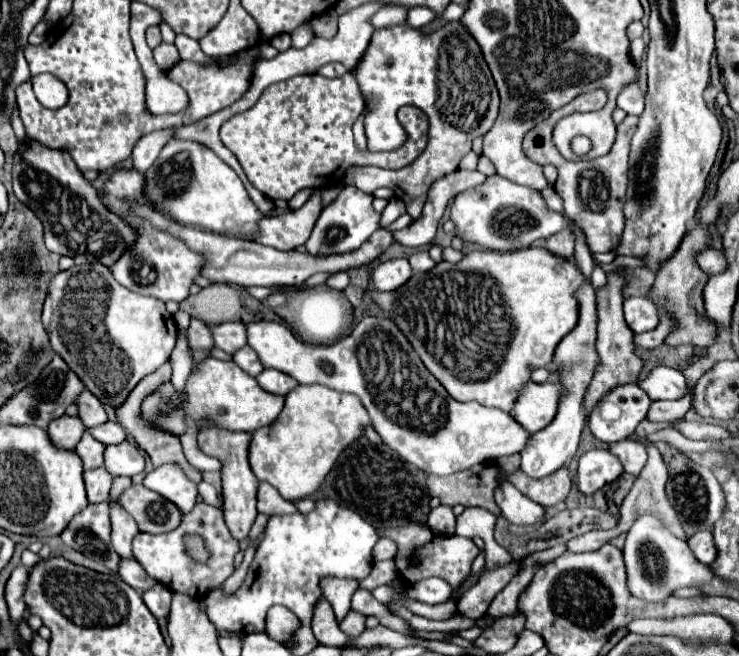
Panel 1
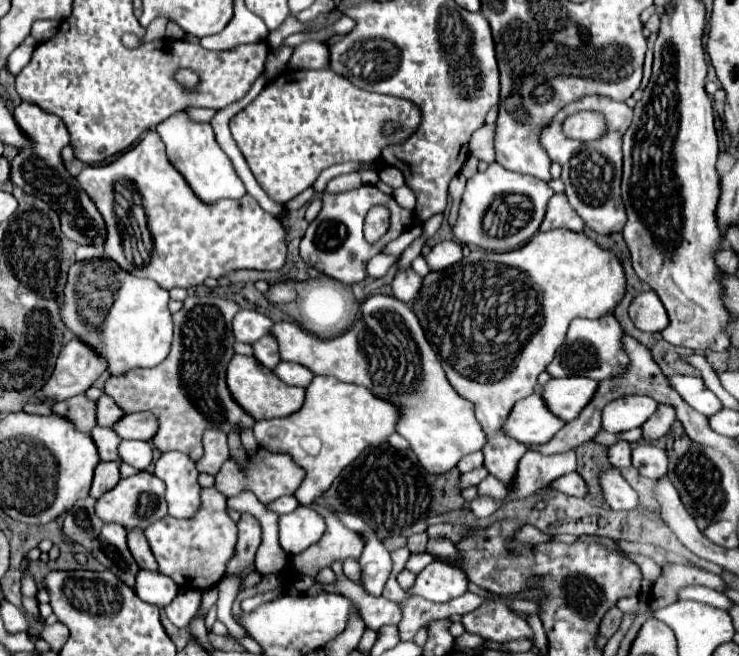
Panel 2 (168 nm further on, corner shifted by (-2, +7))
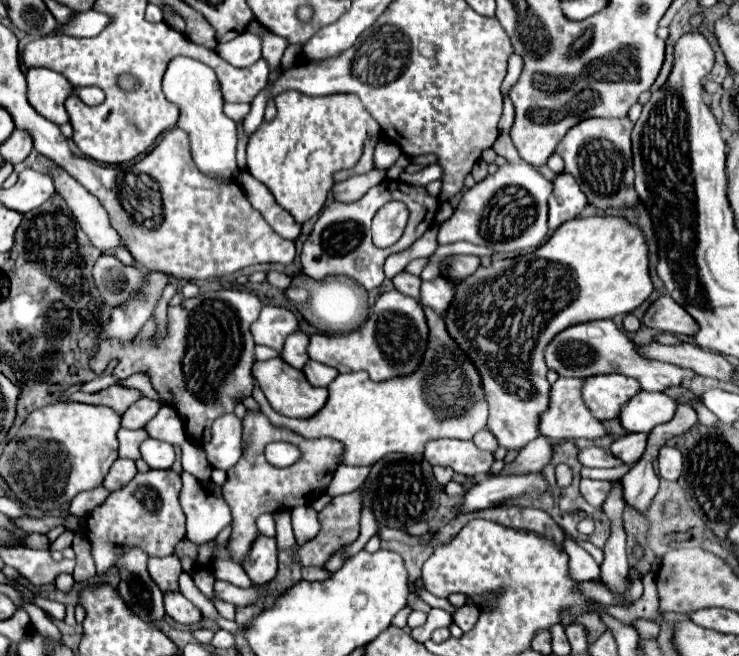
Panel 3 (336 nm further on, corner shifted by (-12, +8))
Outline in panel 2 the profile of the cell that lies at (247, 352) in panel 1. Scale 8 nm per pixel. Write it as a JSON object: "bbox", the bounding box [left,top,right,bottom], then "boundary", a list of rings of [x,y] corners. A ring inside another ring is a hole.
{"bbox":[252,335,280,369],"boundary":[[[266,335],[262,339],[258,339],[256,343],[252,343],[252,349],[254,349],[254,357],[266,365],[268,369],[274,369],[274,365],[280,363],[280,357],[278,357],[278,345],[274,341],[274,337]]]}

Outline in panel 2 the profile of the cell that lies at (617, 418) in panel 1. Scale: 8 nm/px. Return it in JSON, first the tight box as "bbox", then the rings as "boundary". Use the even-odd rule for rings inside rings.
{"bbox":[602,395,658,433],"boundary":[[[648,395],[618,397],[602,409],[602,429],[608,433],[622,433],[640,427],[656,407],[658,403]]]}

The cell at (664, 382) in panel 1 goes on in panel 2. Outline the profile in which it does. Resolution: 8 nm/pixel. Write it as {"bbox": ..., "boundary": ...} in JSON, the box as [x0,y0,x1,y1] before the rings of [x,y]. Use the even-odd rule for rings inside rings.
{"bbox":[668,375,722,415],"boundary":[[[672,375],[668,377],[670,387],[696,411],[704,413],[704,415],[714,415],[722,409],[722,403],[718,401],[718,397],[704,385],[702,377],[694,377],[694,375]]]}

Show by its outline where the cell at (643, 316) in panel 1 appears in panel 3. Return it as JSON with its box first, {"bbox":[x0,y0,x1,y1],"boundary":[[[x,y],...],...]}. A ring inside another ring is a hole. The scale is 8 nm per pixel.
{"bbox":[644,296,698,336],"boundary":[[[660,296],[644,314],[644,324],[658,332],[672,332],[676,336],[694,336],[698,322],[670,296]]]}

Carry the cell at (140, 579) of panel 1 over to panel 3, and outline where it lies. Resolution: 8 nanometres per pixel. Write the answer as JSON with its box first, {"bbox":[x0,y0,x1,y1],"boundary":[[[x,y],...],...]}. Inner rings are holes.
{"bbox":[164,592,202,626],"boundary":[[[166,592],[164,594],[164,606],[166,606],[166,614],[170,618],[174,618],[178,624],[194,626],[202,620],[202,612],[188,598],[184,598],[178,592]]]}

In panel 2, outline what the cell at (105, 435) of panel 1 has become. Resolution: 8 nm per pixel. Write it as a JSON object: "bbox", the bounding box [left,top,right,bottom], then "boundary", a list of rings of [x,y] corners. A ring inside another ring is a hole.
{"bbox":[112,413,156,439],"boundary":[[[134,413],[126,415],[112,427],[120,439],[146,439],[156,433],[156,421],[150,417],[150,413]]]}

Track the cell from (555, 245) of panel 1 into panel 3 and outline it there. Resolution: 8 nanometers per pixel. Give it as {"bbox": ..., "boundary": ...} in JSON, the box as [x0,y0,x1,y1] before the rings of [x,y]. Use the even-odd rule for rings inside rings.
{"bbox":[548,172,586,230],"boundary":[[[566,172],[558,174],[552,180],[552,186],[554,186],[554,190],[548,198],[548,208],[550,208],[548,226],[550,226],[550,230],[556,230],[560,224],[576,218],[584,210],[586,196],[580,190],[580,186],[576,184],[576,180]]]}

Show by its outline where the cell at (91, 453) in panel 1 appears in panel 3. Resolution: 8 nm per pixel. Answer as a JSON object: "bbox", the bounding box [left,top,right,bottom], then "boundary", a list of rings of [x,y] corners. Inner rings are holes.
{"bbox":[118,428,148,458],"boundary":[[[120,428],[118,430],[118,440],[120,440],[120,456],[122,458],[140,458],[140,444],[148,438],[146,430],[128,430]]]}

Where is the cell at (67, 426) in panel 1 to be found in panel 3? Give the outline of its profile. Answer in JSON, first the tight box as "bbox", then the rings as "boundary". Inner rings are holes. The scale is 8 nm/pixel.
{"bbox":[70,384,142,414],"boundary":[[[114,384],[106,390],[100,390],[96,394],[86,394],[86,392],[74,392],[70,396],[72,402],[84,402],[84,404],[100,404],[100,406],[112,406],[112,410],[124,414],[128,406],[132,406],[136,400],[142,398],[142,392],[136,388],[126,388],[122,384]]]}

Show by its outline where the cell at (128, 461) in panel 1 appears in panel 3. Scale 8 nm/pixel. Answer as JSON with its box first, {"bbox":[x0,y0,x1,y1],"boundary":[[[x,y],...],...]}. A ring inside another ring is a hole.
{"bbox":[140,438,176,468],"boundary":[[[148,438],[140,446],[140,452],[142,452],[142,458],[148,462],[150,468],[172,468],[172,464],[176,460],[174,446],[168,442],[154,440],[154,438]]]}

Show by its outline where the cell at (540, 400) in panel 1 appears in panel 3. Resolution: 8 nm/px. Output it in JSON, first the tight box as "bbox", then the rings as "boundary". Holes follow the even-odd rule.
{"bbox":[584,374,640,420],"boundary":[[[624,374],[592,376],[584,384],[584,402],[598,420],[616,418],[622,406],[640,392],[640,382]]]}

